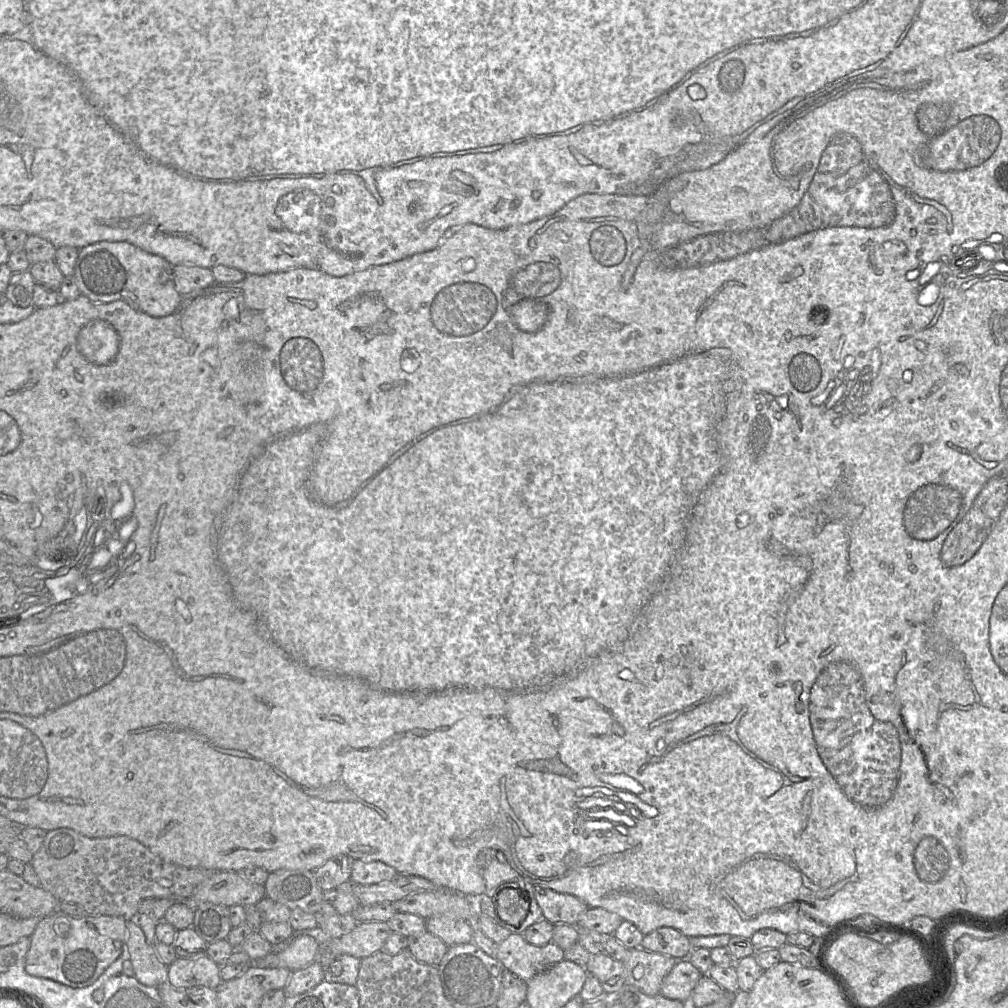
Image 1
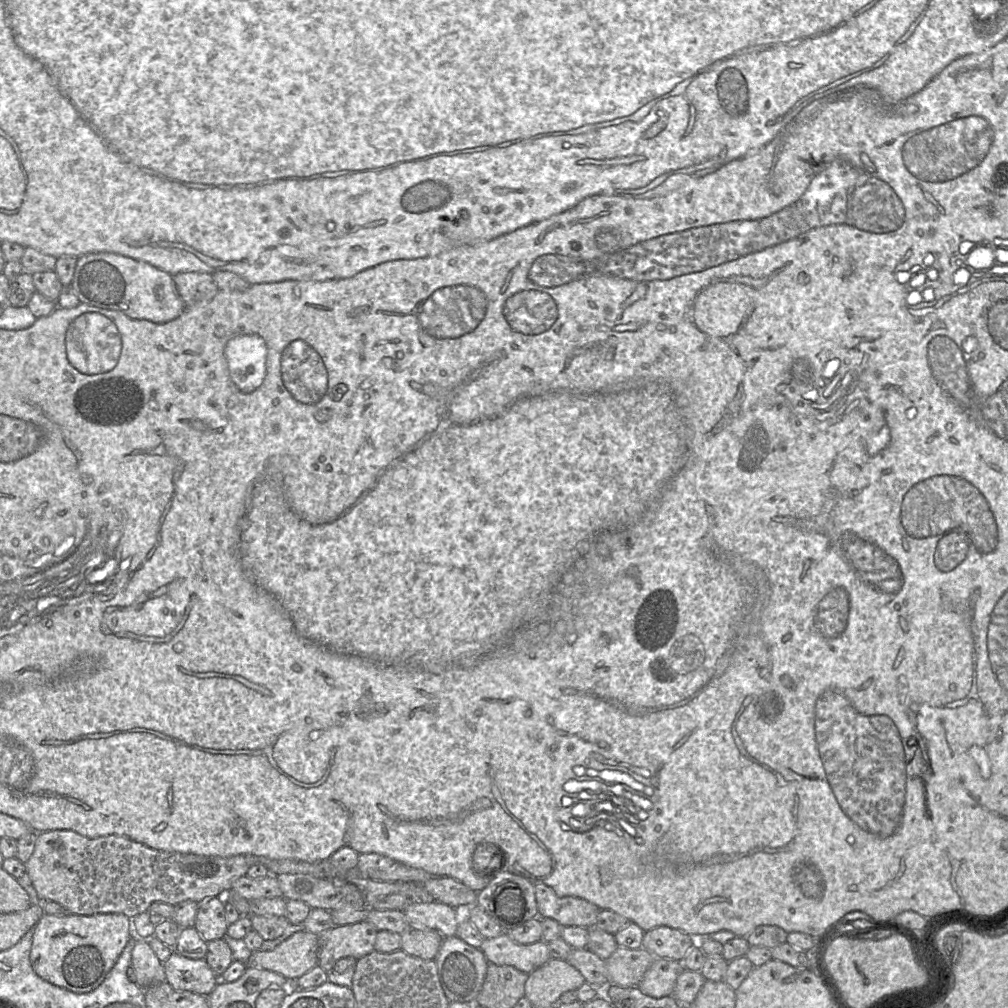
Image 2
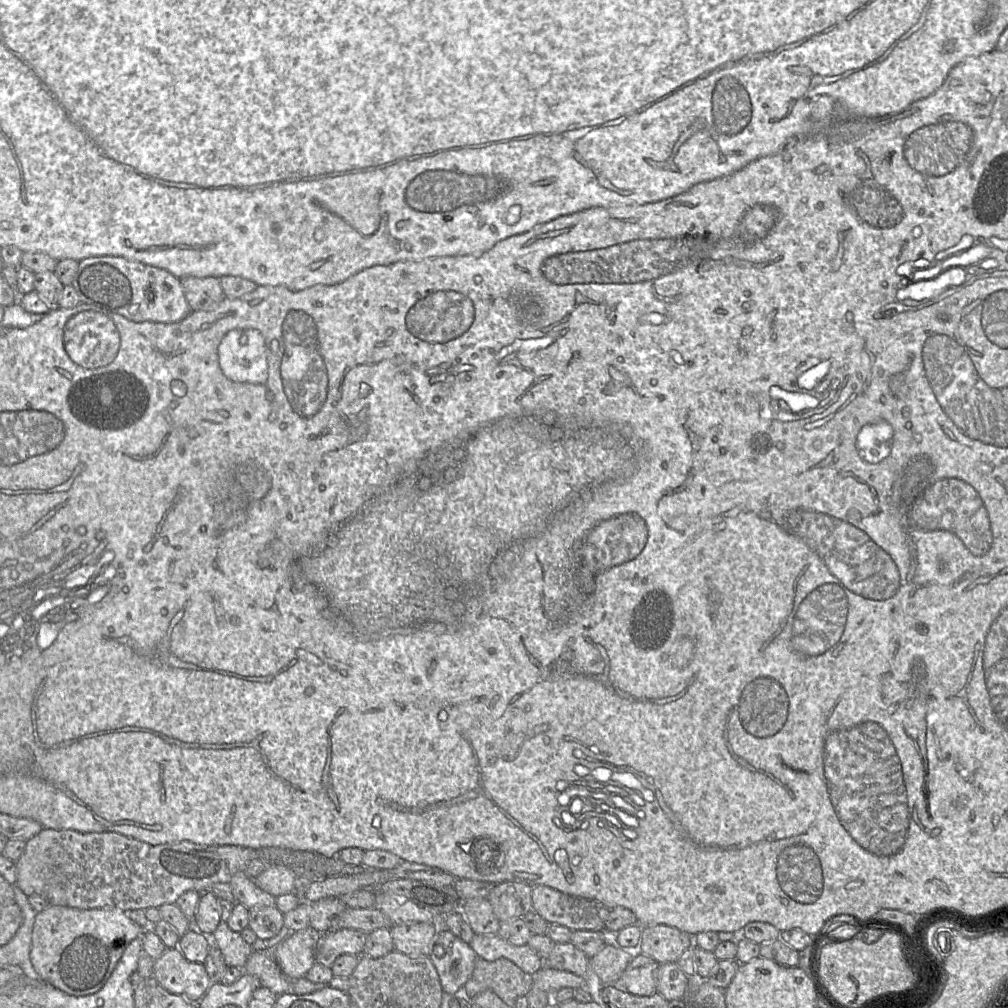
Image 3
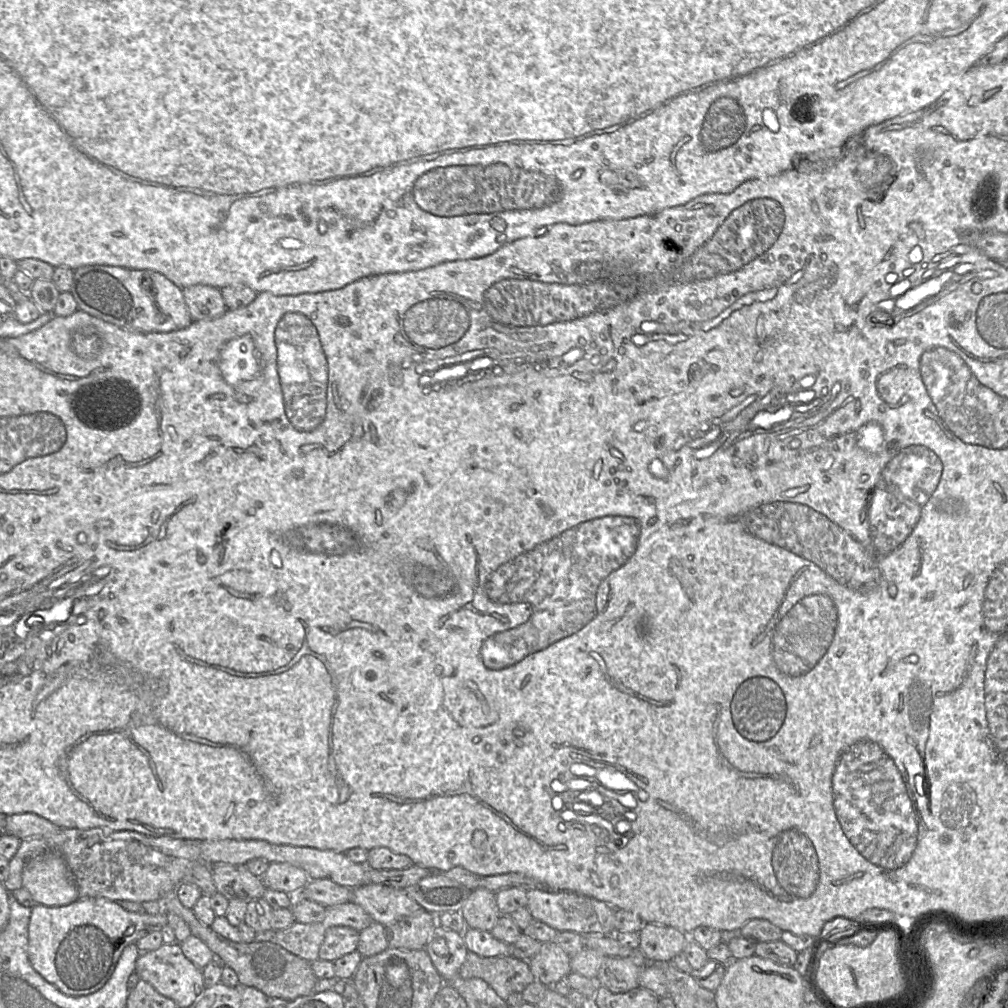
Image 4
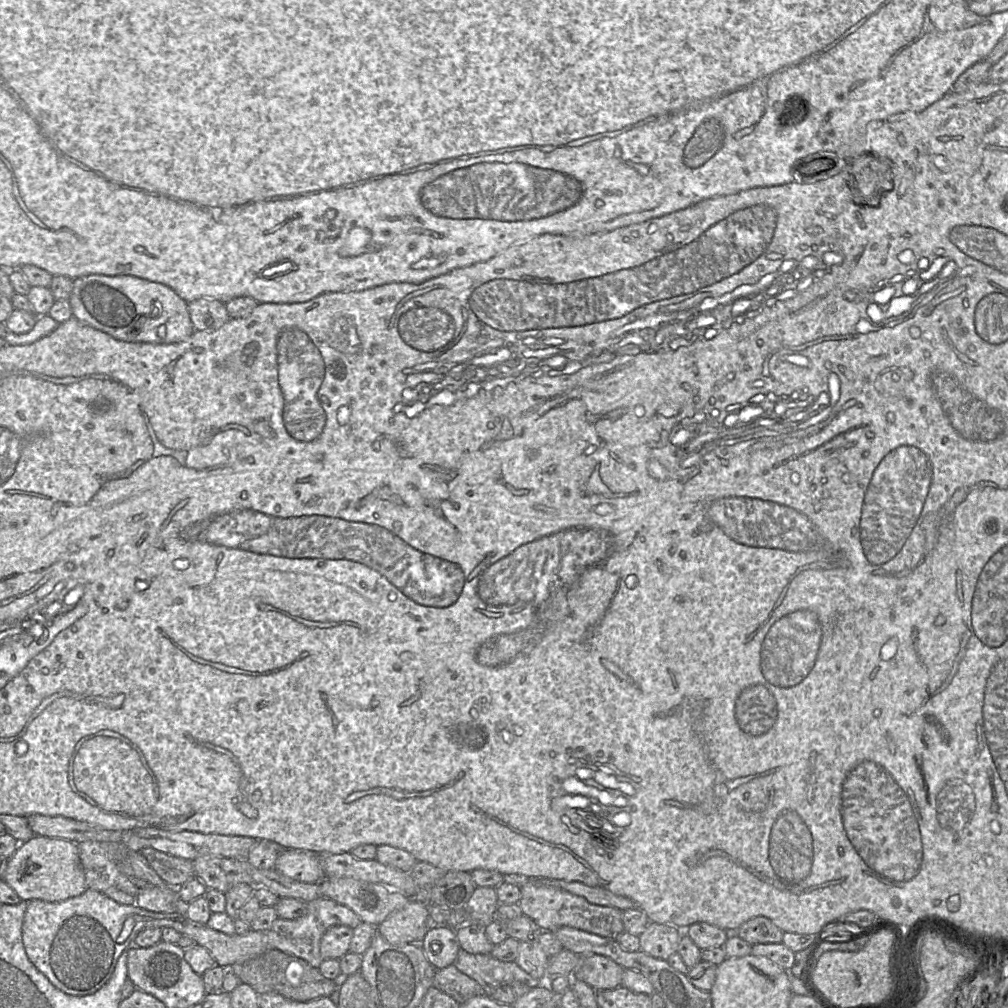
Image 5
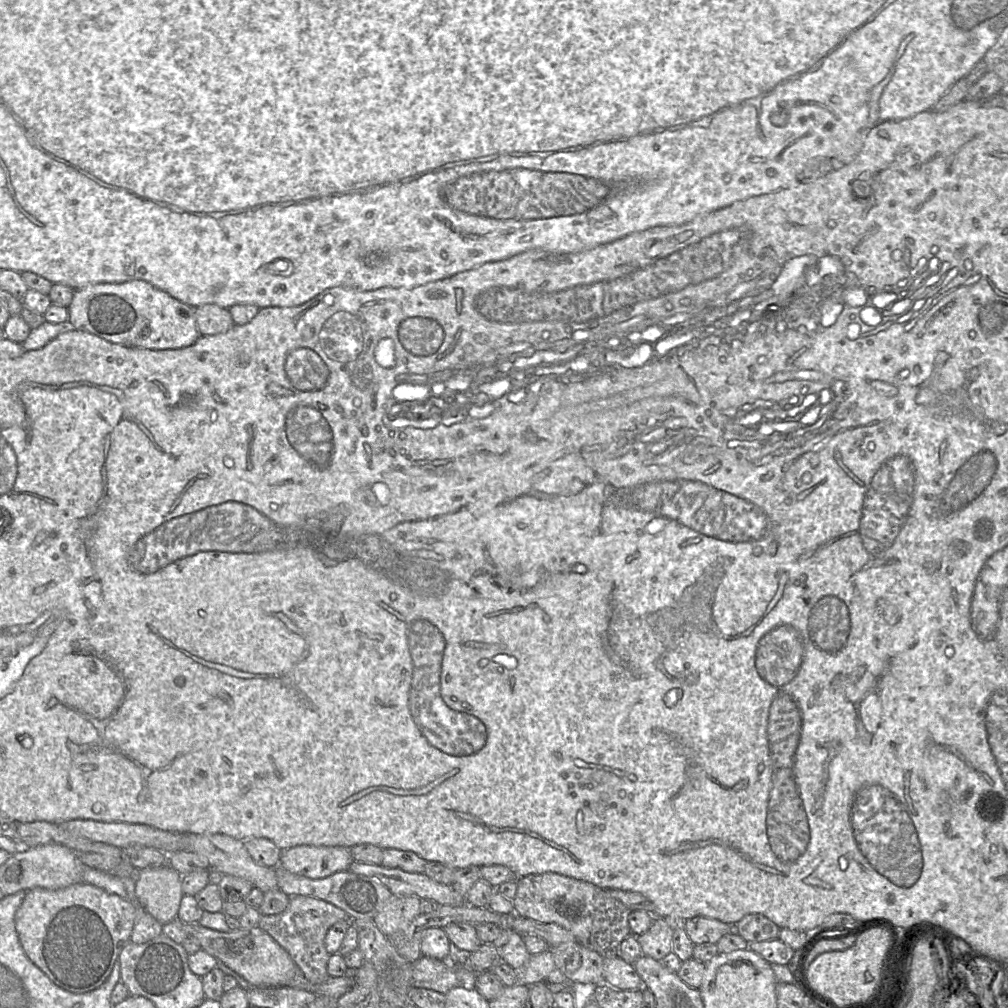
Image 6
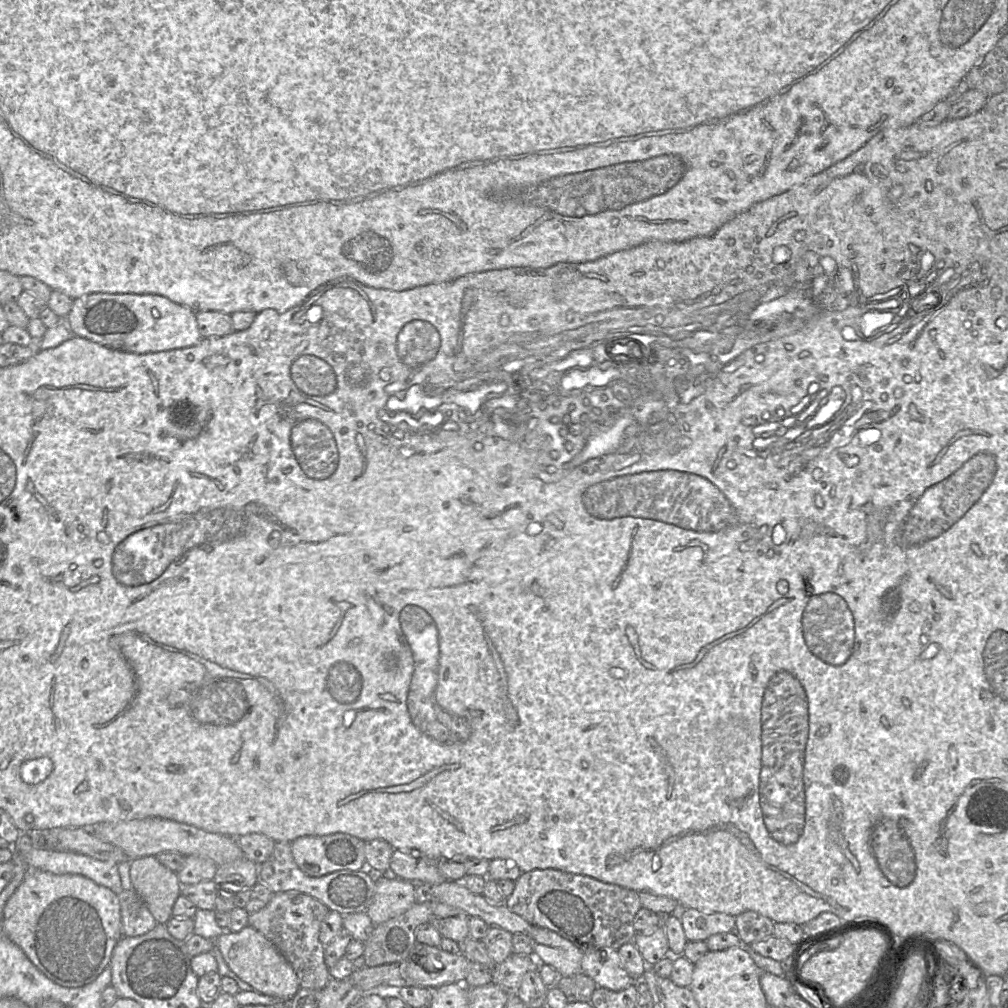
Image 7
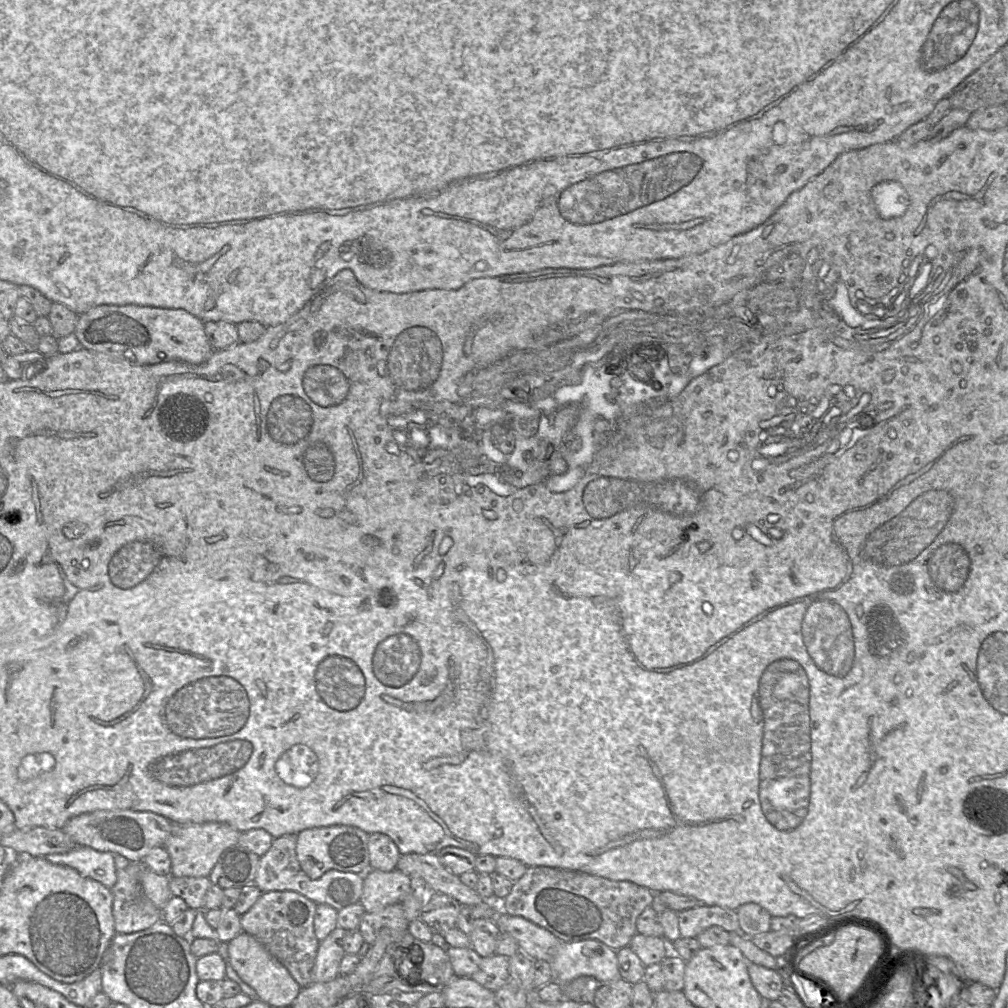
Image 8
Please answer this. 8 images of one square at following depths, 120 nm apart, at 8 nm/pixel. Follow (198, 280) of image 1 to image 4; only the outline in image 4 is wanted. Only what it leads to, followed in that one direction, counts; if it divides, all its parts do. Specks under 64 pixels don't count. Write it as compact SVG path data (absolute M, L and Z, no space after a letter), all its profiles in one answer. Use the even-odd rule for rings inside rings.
M198 284L185 287L182 292L193 321L216 319L227 310L217 287Z

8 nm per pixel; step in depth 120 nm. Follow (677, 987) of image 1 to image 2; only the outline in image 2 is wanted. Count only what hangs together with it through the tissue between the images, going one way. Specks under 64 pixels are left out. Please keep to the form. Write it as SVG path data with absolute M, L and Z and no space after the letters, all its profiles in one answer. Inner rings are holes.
M656 959L637 987L643 994L653 998L671 996L677 977L683 969L681 961Z

